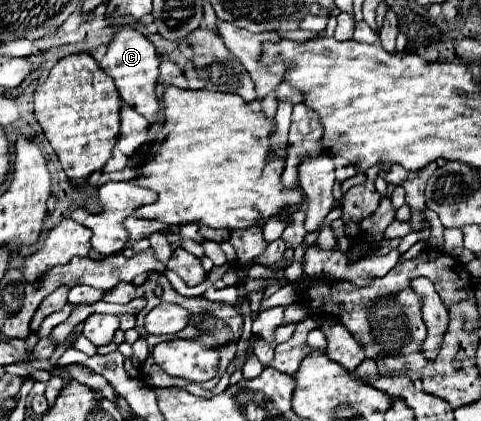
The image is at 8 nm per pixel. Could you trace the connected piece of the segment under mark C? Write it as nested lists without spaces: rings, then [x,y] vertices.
[[[123,26],[113,42],[107,48],[107,54],[101,58],[99,66],[103,68],[103,72],[107,72],[107,76],[113,78],[115,88],[121,96],[121,100],[135,108],[141,116],[145,116],[149,120],[149,124],[159,124],[161,122],[161,102],[157,100],[155,94],[155,86],[159,80],[159,62],[161,56],[155,52],[155,46],[137,30],[133,30],[131,26]]]

